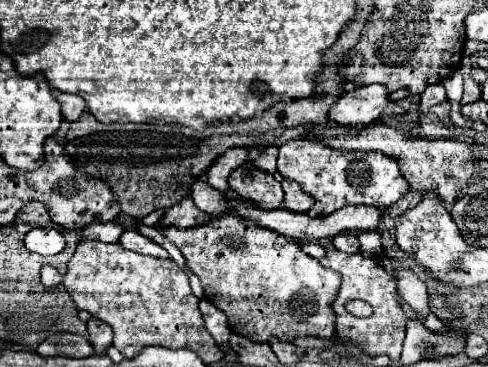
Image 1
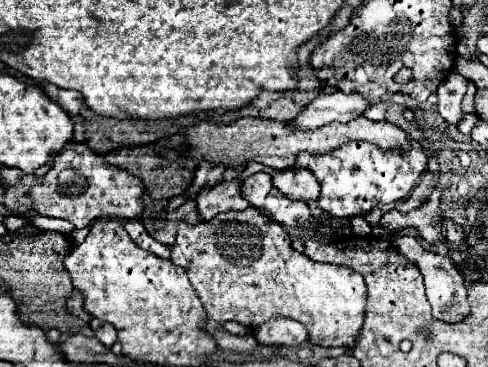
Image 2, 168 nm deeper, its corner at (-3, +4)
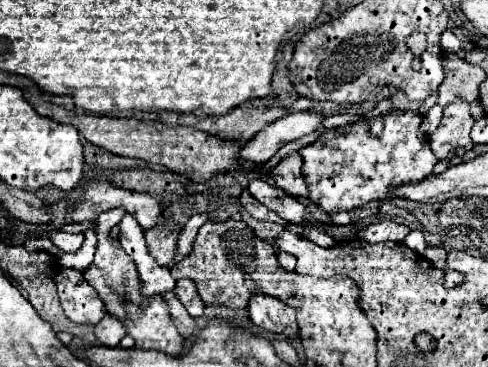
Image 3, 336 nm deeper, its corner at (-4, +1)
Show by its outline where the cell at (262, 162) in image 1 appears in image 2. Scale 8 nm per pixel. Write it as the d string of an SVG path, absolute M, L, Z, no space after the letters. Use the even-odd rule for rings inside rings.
M229 181L229 183L219 183L215 187L203 189L197 197L197 211L199 217L203 221L209 221L211 217L215 217L217 213L223 211L243 211L247 207L251 207L243 197L241 197L241 185L237 181Z

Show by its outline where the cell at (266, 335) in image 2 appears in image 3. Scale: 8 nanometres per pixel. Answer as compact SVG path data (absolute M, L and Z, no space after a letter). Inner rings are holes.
M254 294L250 298L250 320L256 330L284 334L290 340L298 338L298 324L294 318L294 310L272 296Z

